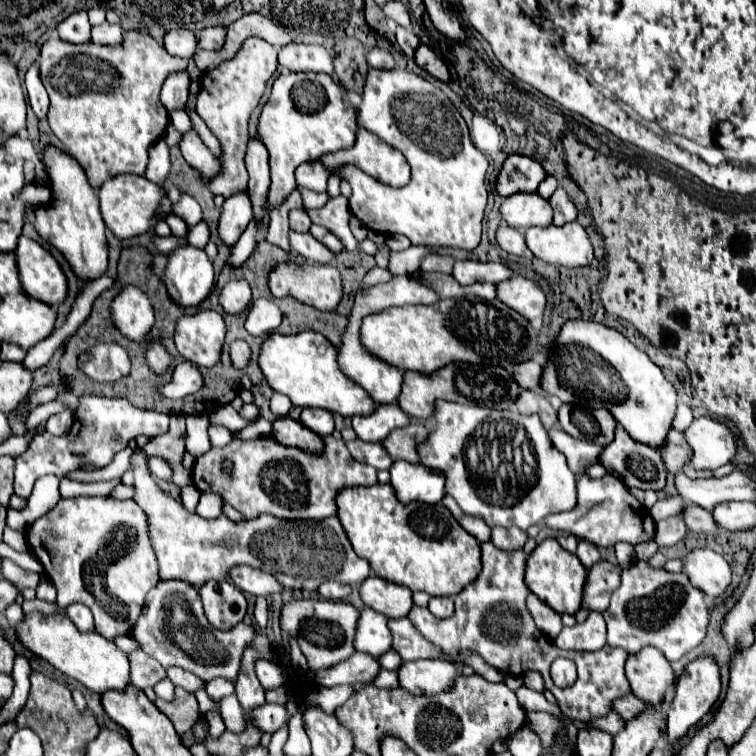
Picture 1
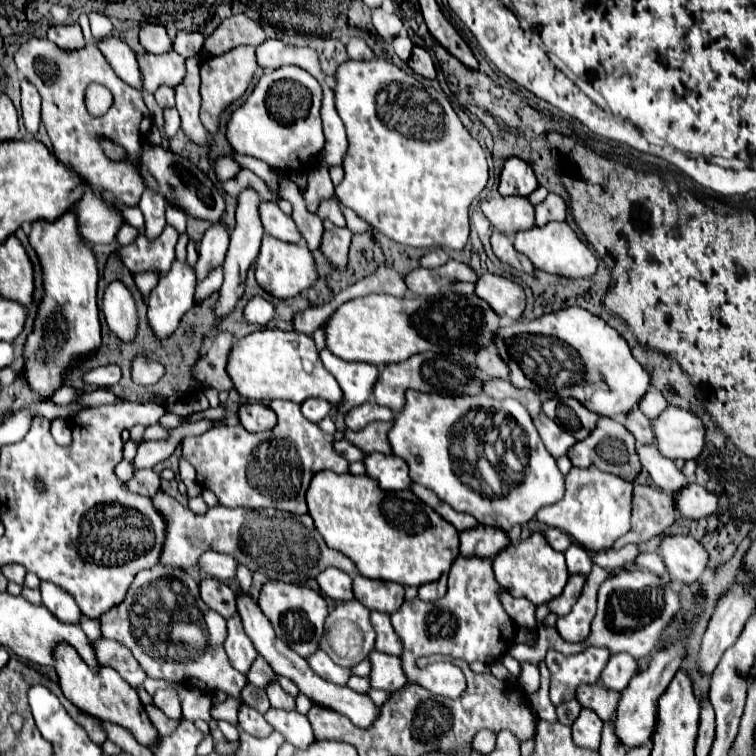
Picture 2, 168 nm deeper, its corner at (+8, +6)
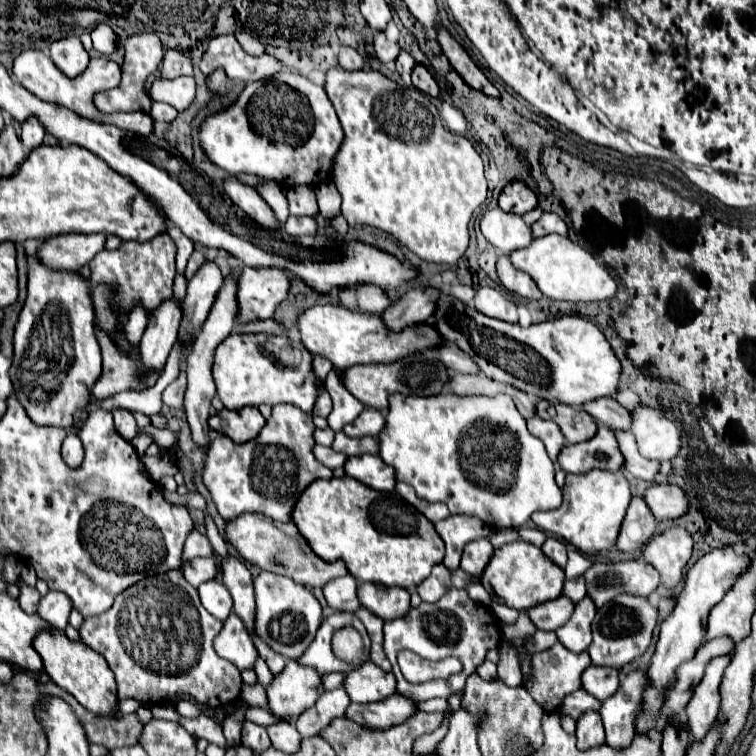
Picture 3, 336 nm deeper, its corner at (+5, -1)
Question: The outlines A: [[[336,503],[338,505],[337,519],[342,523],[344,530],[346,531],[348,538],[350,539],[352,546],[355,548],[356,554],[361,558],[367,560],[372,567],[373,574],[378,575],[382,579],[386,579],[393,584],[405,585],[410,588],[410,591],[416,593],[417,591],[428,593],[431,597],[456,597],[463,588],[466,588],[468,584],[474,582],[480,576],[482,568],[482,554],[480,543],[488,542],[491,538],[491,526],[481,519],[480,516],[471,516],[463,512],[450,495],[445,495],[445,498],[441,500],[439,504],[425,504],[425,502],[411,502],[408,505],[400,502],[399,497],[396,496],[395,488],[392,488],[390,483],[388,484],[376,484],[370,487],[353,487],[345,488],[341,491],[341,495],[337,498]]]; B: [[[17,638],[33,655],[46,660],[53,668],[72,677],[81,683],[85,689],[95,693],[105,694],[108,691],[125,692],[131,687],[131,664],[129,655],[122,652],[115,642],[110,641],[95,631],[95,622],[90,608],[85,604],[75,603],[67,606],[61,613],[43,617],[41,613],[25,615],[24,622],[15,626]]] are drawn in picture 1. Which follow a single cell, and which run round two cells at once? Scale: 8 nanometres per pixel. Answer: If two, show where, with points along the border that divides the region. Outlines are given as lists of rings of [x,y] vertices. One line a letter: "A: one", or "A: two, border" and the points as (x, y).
A: two, border (440, 503), (449, 510), (455, 519), (479, 543)
B: two, border (63, 610), (64, 614), (81, 631), (94, 631)

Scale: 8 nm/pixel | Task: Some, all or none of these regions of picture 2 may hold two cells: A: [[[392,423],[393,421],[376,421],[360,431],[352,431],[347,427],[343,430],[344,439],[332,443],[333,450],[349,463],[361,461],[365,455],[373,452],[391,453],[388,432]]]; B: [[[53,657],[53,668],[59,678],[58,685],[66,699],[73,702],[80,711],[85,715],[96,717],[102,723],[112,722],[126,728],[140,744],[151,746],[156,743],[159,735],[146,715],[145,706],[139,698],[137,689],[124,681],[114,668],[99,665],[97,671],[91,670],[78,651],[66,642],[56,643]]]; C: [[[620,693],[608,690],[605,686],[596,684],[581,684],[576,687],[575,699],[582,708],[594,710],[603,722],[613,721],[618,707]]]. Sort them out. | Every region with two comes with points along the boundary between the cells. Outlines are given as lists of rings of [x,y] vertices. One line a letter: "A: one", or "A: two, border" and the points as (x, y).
A: two, border (344, 439), (347, 439), (365, 454)
B: one
C: one

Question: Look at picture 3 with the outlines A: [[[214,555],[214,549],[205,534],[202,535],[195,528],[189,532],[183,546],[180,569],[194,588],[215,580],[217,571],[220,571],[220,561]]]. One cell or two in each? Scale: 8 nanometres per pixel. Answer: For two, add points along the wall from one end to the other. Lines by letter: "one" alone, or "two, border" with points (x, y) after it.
A: two, border (213, 556), (196, 556), (182, 564)

